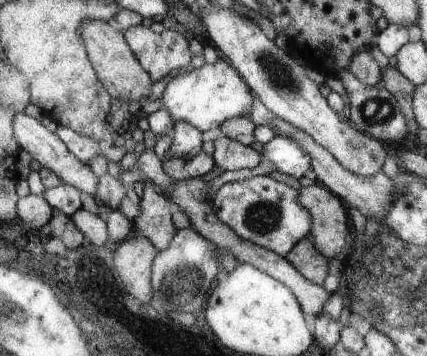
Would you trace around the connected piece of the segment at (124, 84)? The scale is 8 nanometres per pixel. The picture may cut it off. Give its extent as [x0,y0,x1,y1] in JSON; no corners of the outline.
[80,20,154,105]

